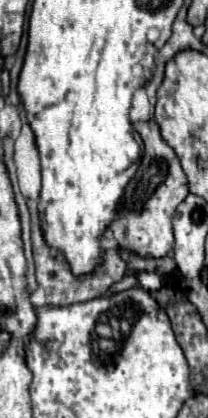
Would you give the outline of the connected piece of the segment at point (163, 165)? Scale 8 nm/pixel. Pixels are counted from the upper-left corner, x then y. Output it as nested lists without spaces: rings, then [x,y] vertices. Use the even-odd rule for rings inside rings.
[[[154,120],[134,122],[134,130],[142,136],[144,156],[138,172],[128,182],[116,210],[116,218],[108,226],[120,250],[128,250],[140,258],[164,258],[174,248],[172,216],[176,206],[188,196],[188,180],[174,150],[164,142]]]

